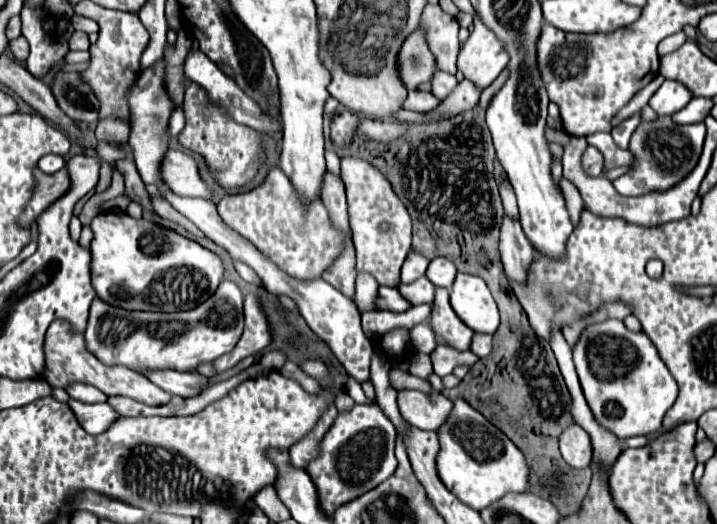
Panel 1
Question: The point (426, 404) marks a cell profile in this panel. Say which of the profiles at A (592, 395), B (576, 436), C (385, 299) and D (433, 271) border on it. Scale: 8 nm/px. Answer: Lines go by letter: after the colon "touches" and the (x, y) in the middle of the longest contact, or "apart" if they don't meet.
A: apart
B: apart
C: apart
D: apart

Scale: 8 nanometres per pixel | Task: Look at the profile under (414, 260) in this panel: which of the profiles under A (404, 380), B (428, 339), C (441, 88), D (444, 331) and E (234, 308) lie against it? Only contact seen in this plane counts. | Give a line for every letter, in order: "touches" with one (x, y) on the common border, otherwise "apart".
A: apart
B: apart
C: apart
D: apart
E: apart

